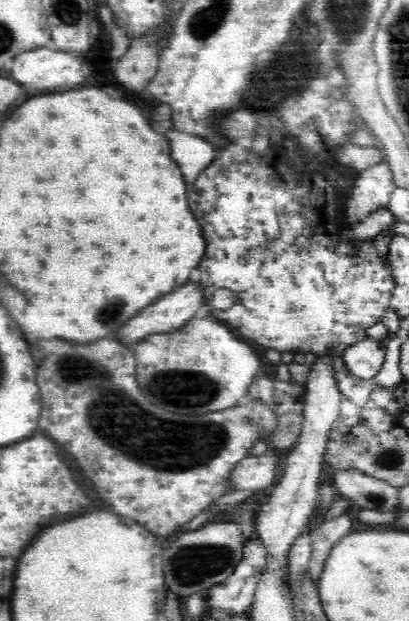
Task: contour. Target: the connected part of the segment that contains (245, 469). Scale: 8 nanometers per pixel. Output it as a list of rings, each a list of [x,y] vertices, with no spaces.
[[[272,447],[259,456],[249,456],[231,472],[231,483],[243,490],[269,487],[277,476],[277,460],[277,450]]]

